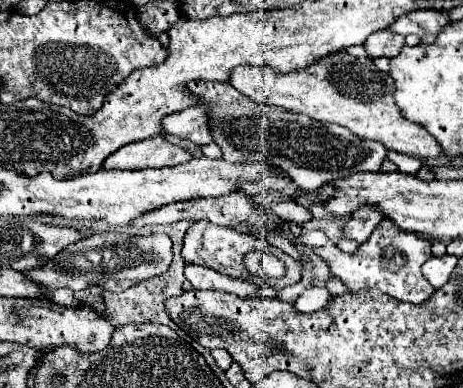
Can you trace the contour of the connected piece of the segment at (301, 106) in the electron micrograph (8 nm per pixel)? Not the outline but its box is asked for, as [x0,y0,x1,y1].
[229,53,443,161]

